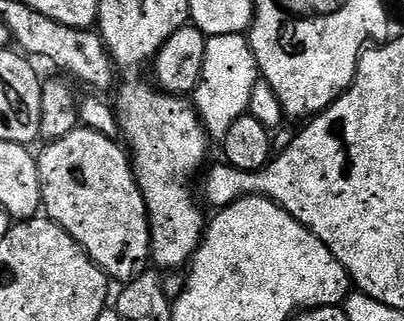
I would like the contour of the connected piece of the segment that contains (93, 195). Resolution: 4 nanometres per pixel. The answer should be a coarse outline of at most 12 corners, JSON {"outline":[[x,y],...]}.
{"outline":[[78,128],[36,155],[41,205],[117,284],[146,273],[131,158]]}

